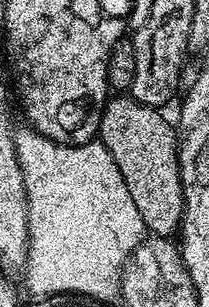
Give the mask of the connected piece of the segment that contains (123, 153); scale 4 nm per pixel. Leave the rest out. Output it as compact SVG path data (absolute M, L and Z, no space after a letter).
M113 96L101 113L99 141L111 152L111 160L123 172L123 184L143 216L143 224L150 235L169 238L178 233L181 213L185 207L181 188L181 173L177 163L178 131L164 118L156 106L144 106L128 96Z

